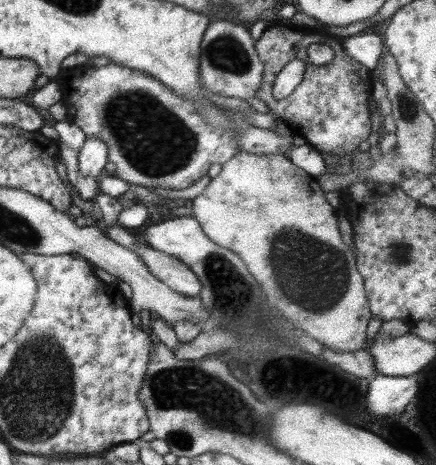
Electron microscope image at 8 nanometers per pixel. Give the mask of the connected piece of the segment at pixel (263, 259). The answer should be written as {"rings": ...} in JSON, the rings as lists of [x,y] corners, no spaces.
{"rings":[[[244,151],[238,152],[234,157],[221,164],[222,170],[216,177],[210,180],[205,190],[192,201],[193,216],[198,220],[203,232],[220,247],[232,250],[237,253],[246,264],[248,271],[255,277],[260,284],[264,296],[268,301],[268,306],[276,308],[284,319],[294,323],[294,327],[302,329],[308,337],[312,337],[316,342],[322,343],[324,347],[330,347],[332,351],[348,352],[358,351],[365,348],[367,341],[367,326],[372,313],[368,307],[368,299],[364,287],[364,280],[356,267],[356,256],[354,252],[342,241],[340,229],[338,228],[338,214],[336,209],[326,200],[325,191],[320,188],[317,178],[308,176],[303,169],[294,165],[286,155],[254,155]]]}

